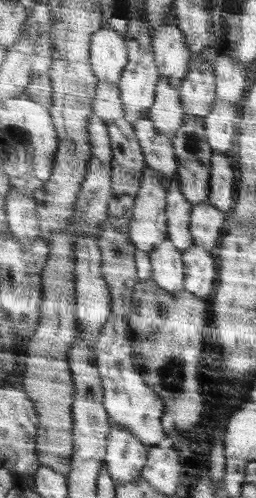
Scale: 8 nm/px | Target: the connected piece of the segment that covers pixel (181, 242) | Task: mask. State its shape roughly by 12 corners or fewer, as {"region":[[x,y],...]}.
{"region":[[180,176],[168,191],[168,229],[182,251],[195,244]]}

